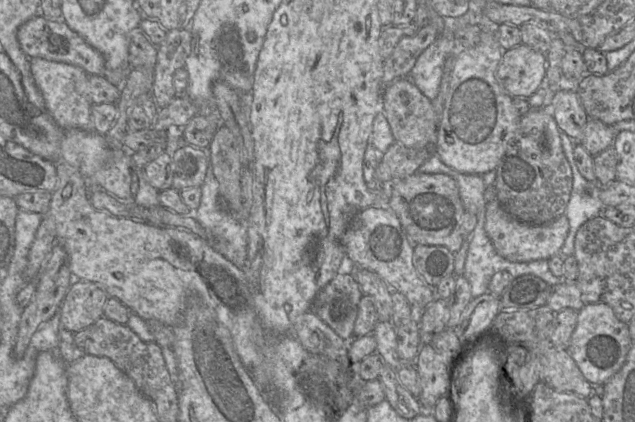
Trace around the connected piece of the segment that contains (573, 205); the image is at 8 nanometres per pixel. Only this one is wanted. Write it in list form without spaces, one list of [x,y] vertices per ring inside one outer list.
[[[561,130],[560,139],[573,176],[570,199],[564,213],[569,222],[569,231],[560,251],[568,257],[574,255],[575,236],[578,229],[588,220],[600,216],[606,206],[600,200],[601,186],[597,182],[585,179],[575,164],[574,146],[576,142]]]

